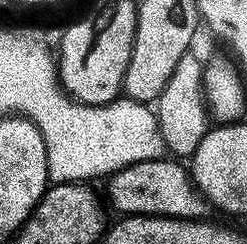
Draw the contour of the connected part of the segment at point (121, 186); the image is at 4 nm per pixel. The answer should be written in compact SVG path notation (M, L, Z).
M177 159L140 161L109 174L103 192L108 208L127 217L176 217L179 221L205 221L211 213L209 200L193 184L190 170L181 165L184 164Z

